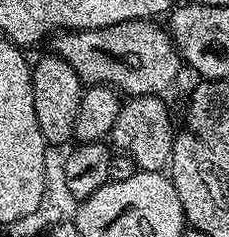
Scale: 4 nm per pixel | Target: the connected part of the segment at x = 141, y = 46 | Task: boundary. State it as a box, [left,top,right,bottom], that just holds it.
[51,19,182,97]

